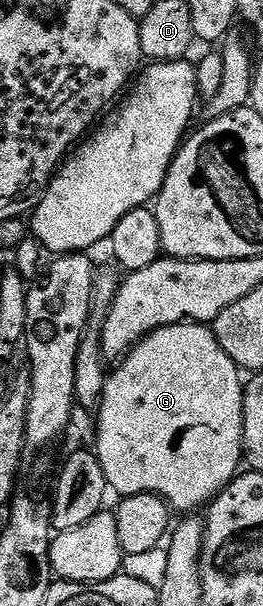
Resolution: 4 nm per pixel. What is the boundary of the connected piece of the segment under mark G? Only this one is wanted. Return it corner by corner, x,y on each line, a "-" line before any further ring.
186,323
184,325
168,325
162,329
156,329
154,333
146,335
145,340
141,341
137,345
133,346
128,353
125,354
123,360
120,362
121,365
117,370
110,372
105,378
105,387
101,395
101,404
99,406
99,414
101,418
97,421
97,446
95,446
95,452
99,463
103,467
103,475
107,479
110,490
121,497
130,497
131,495
139,495
140,493
154,493
156,497
162,497
164,501
168,501
170,506
174,510
185,509
181,511
197,511
197,508
208,506
212,502
214,497
218,497
225,488
233,482
234,477
238,476
239,470
243,465
243,454
245,453
245,385
241,377
243,377
242,370
238,369
237,365
227,355
227,351
223,351
223,347
217,341
217,337
213,334
212,328
205,323

